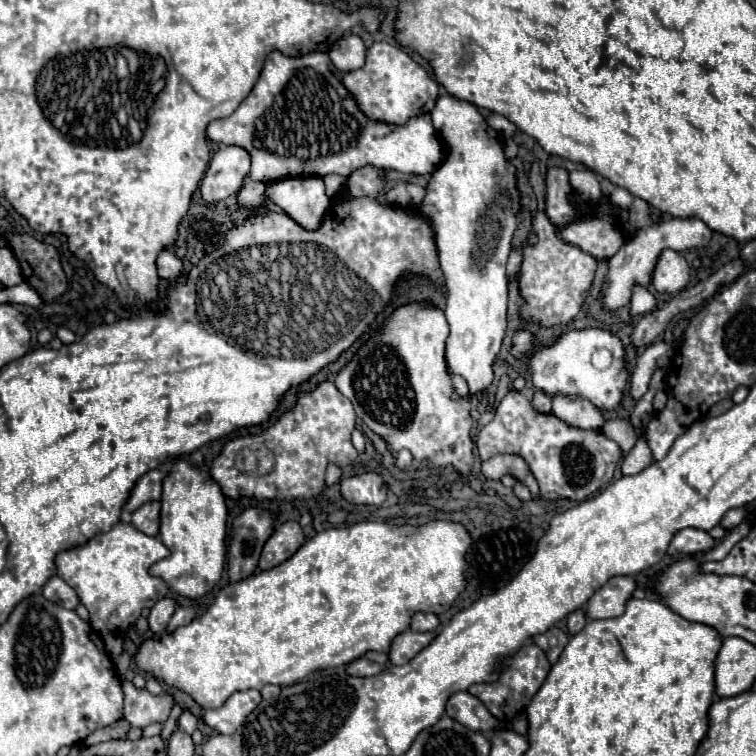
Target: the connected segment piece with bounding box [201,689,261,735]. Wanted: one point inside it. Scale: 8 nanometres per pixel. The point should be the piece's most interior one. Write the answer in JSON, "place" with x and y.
{"place":[227,719]}

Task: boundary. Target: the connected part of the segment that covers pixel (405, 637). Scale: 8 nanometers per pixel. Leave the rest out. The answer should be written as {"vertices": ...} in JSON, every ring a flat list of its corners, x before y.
{"vertices":[[405,631,399,633,389,649,389,661,393,665,405,665,407,661,411,661,425,645,429,645,429,641,435,637,435,633,415,633,415,631]]}

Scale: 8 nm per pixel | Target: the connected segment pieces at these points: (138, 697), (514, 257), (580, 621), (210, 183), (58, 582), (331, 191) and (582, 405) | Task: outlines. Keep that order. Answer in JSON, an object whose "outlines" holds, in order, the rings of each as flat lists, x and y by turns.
{"outlines":[[[121,681,125,693,125,719,133,727,147,727,151,723,165,723,175,697,171,693,151,695,147,689,137,689,131,681]],[[521,249,519,251,511,251,509,255,509,261,507,261,507,277,511,275,517,275,519,273,519,267,521,267]],[[573,611,573,613,567,617,567,633,569,633,569,635,579,633,579,631,585,627,585,623,587,623,585,613,583,613,583,611]],[[221,145,213,155,199,187,203,201,207,205,215,205,229,195,235,195,249,173,249,163,249,153,245,149,235,145]],[[53,575,53,577,45,583,43,595,45,595,49,601,53,601,53,603,65,607,65,609,77,609,77,605,79,605,79,597,77,597,75,589,71,589,59,575]],[[325,175,323,181,325,181,325,187,327,187,327,195,333,197,335,193,339,193,339,189,343,187,343,183,345,183,347,179,341,177,341,175]],[[555,395,553,413,565,423,581,429,599,429,605,423,601,411,593,403,585,401,583,397,569,399,565,395]]]}

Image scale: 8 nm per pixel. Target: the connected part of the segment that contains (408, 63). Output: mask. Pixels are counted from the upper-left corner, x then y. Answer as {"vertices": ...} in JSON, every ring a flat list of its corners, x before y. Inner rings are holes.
{"vertices":[[385,41,367,49,367,61,361,69,343,75,343,85,355,97,361,111,373,121,405,125,411,117,429,113,437,101,437,83,407,53]]}

